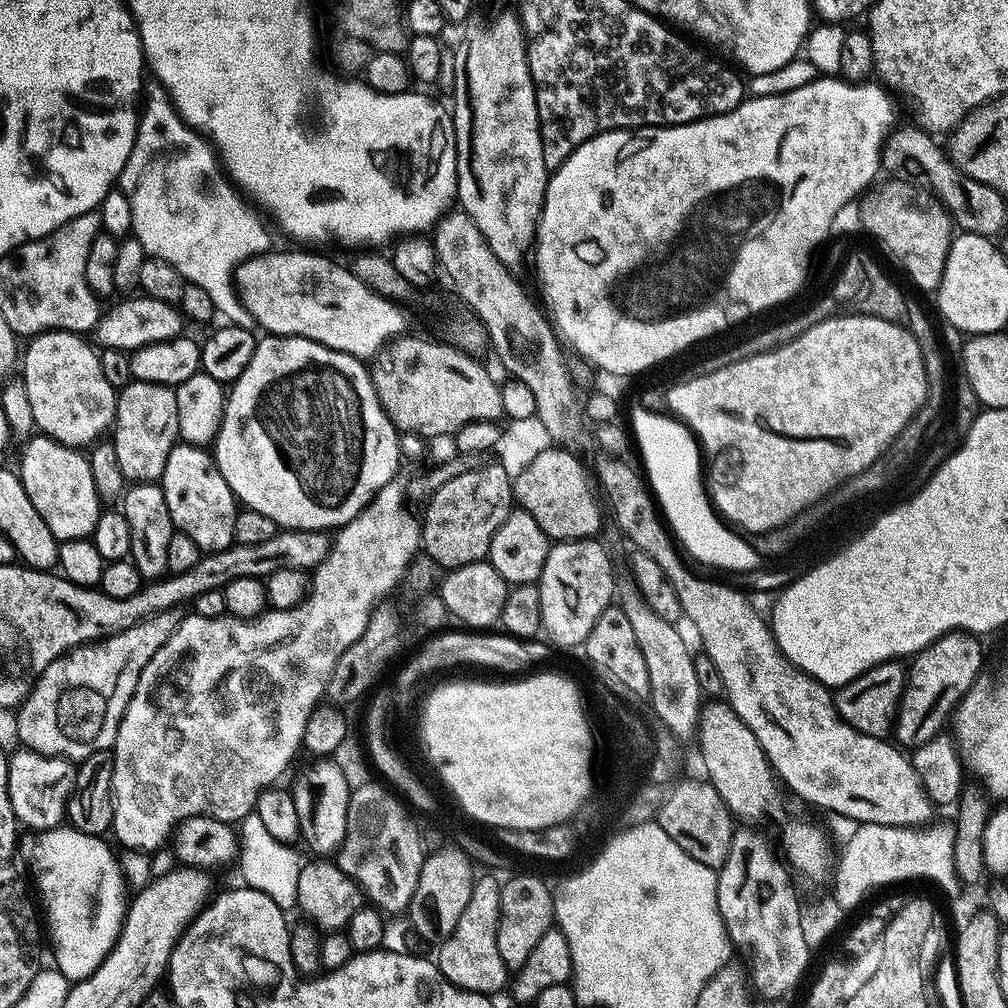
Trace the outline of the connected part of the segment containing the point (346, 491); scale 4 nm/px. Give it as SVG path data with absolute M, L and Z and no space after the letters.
M271 334L257 339L254 358L250 358L246 370L242 370L242 374L227 393L222 426L214 441L214 455L218 470L222 470L222 478L226 478L230 490L244 508L258 510L258 514L266 514L266 518L270 518L284 530L301 528L319 532L339 530L350 523L376 497L378 490L382 490L382 486L386 486L393 480L399 473L396 471L399 470L400 464L402 465L400 432L392 425L386 410L382 410L378 402L378 394L372 385L372 378L365 361L345 352L330 350L318 342L301 336L273 336Z

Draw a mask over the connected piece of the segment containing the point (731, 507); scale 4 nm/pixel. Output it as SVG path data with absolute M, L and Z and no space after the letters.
M855 314L834 316L831 320L824 320L818 326L806 330L806 334L794 338L794 342L775 348L772 352L751 356L742 362L734 362L722 370L714 370L714 374L689 375L687 379L681 384L671 385L667 389L668 411L673 417L683 421L699 441L703 459L708 463L706 468L707 493L711 497L716 512L725 521L731 522L737 529L748 534L768 532L773 528L787 525L800 511L816 504L818 498L825 495L826 490L839 487L841 481L848 479L846 470L854 470L856 464L868 461L870 454L875 454L878 446L886 443L886 438L892 436L895 428L902 428L902 424L909 421L910 410L919 405L918 397L925 397L930 393L923 355L919 353L919 342L915 340L913 334L907 328L891 324L889 320L882 320L879 316Z

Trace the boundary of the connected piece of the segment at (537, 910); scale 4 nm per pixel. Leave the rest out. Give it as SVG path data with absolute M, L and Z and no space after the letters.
M512 876L503 881L500 890L500 921L498 922L498 954L509 970L518 970L530 958L530 950L538 946L542 934L553 931L556 911L552 905L554 895L551 887L547 888L536 876Z

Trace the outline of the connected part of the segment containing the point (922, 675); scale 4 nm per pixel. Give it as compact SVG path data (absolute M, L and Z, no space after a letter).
M945 632L933 644L927 644L921 652L911 657L906 668L904 693L900 699L900 711L896 713L894 736L901 745L912 744L919 746L934 738L943 728L944 723L949 723L950 717L955 713L956 706L962 697L970 690L970 686L982 674L984 664L984 648L980 645L981 637L970 632Z

